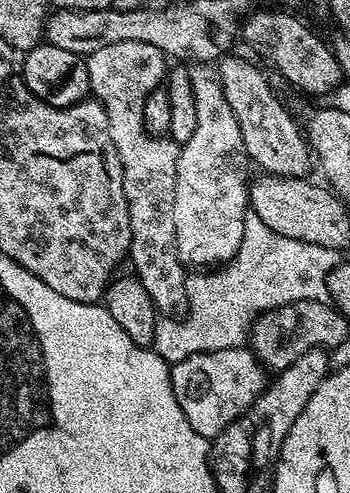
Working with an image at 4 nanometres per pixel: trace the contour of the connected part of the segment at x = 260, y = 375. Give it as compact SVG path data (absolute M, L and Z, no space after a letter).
M249 347L239 349L224 349L223 351L211 351L210 353L193 353L187 359L176 362L170 368L171 387L175 391L175 399L179 407L183 407L183 415L187 415L187 423L199 431L206 439L214 439L228 427L232 421L239 419L246 413L250 405L255 404L267 386L267 369L262 365L256 354Z

